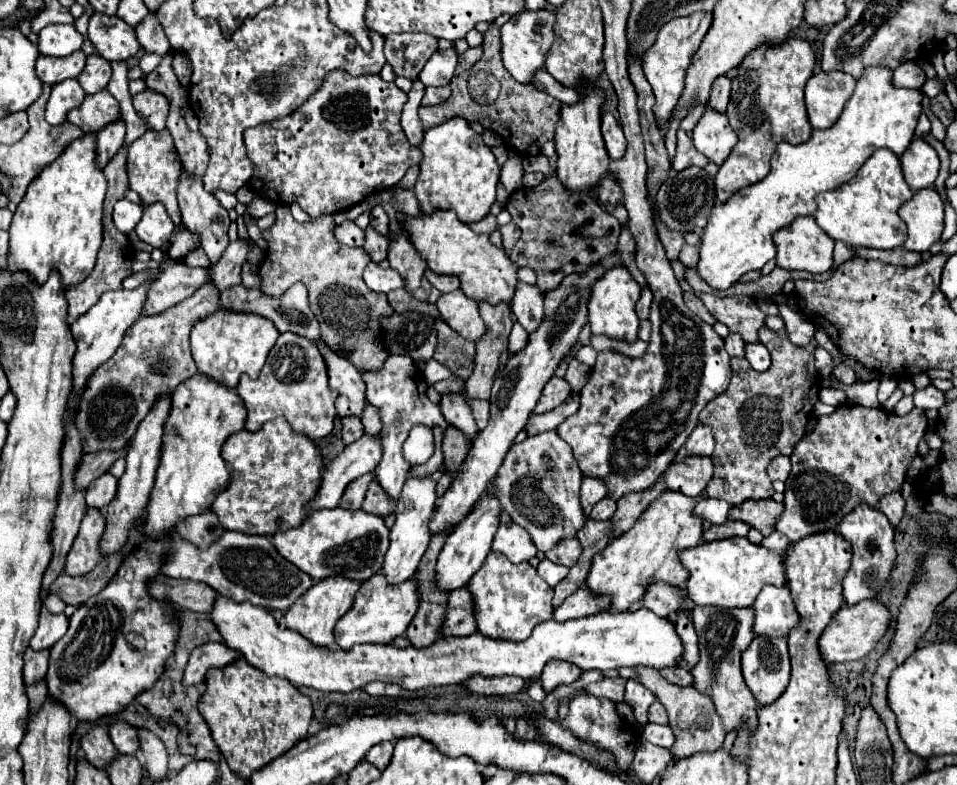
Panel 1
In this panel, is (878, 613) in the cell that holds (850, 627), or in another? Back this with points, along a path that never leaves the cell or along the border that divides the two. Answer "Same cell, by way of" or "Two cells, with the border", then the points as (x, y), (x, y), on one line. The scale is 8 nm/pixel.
Same cell, by way of (866, 621)

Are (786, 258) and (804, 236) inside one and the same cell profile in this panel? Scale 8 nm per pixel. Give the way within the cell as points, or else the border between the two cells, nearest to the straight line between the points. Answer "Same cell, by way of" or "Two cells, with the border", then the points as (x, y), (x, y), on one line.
Same cell, by way of (784, 240)

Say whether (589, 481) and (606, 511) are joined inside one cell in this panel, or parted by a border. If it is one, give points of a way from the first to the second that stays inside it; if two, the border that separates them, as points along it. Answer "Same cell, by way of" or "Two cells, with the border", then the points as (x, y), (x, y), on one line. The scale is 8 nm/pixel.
Two cells, with the border (588, 515), (589, 511), (592, 511), (594, 504), (602, 500), (602, 498), (605, 498), (607, 495)

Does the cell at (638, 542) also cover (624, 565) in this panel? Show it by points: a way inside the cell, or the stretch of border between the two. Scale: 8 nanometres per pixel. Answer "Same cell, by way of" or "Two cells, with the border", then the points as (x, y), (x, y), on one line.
Same cell, by way of (632, 556)

